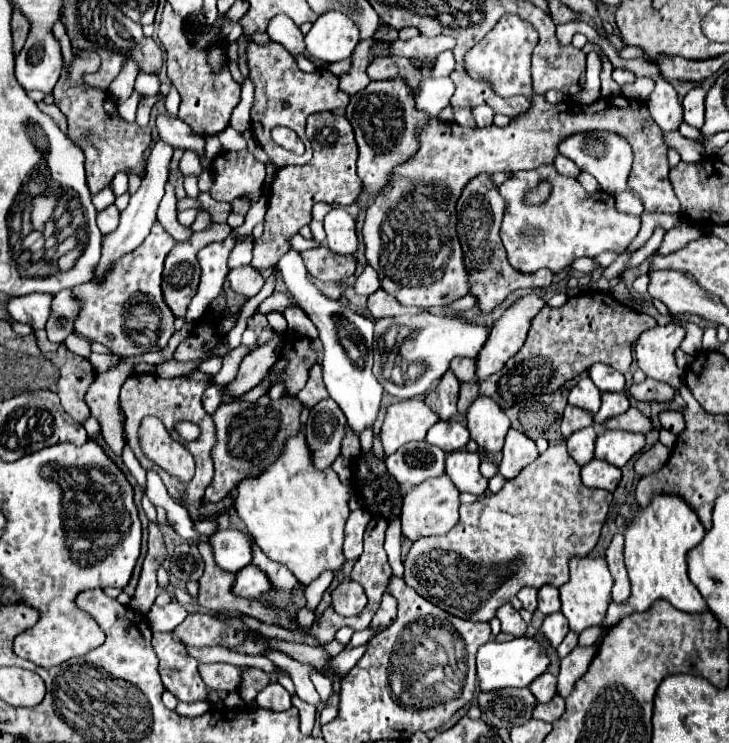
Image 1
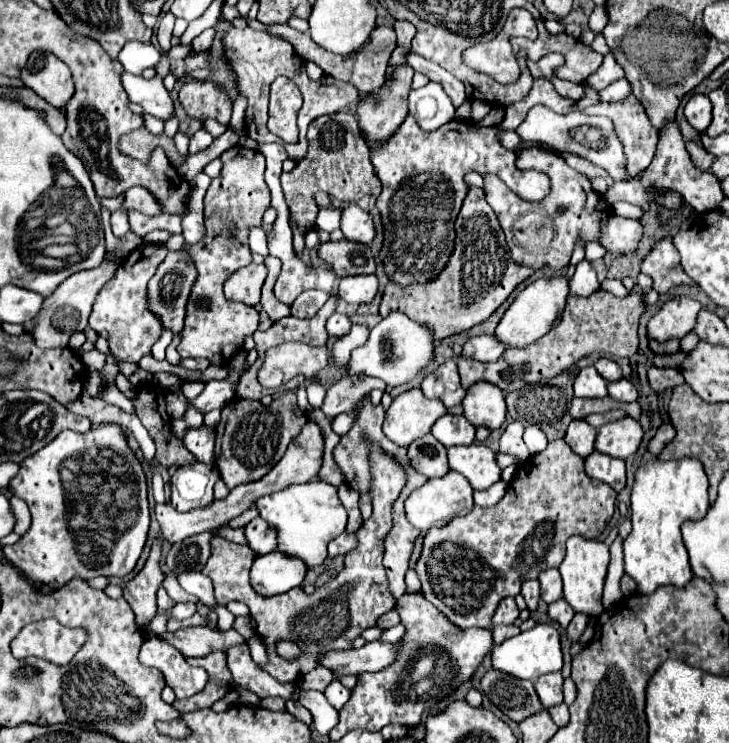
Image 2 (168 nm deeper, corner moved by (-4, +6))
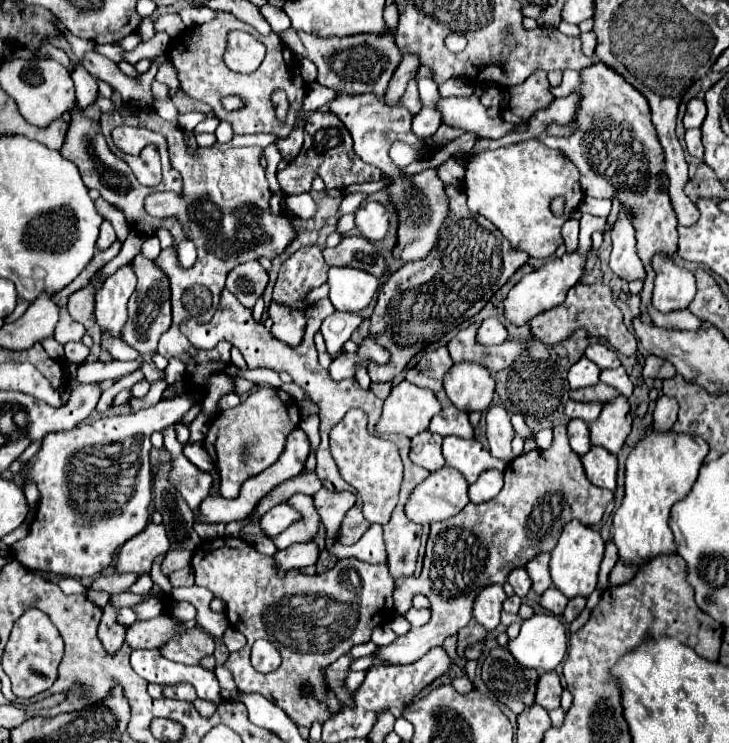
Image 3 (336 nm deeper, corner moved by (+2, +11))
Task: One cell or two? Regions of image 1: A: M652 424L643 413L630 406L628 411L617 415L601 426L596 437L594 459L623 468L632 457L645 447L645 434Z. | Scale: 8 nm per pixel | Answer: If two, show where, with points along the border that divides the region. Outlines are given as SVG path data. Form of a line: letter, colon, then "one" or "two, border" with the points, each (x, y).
A: two, border (601, 429), (623, 429), (644, 434)

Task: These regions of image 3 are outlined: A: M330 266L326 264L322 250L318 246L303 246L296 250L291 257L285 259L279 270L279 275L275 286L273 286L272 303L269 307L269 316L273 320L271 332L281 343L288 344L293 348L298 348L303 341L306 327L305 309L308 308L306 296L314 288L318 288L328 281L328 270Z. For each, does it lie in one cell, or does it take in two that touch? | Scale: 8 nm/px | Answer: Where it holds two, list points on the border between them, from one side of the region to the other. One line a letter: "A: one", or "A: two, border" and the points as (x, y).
A: two, border (272, 302), (275, 301), (278, 304), (303, 311)

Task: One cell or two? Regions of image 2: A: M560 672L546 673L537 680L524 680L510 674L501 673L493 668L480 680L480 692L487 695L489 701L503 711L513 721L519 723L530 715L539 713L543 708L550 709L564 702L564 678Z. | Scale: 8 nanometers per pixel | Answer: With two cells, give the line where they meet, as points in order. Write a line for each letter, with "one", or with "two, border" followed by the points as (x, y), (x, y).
A: two, border (534, 680), (534, 691), (544, 707)

